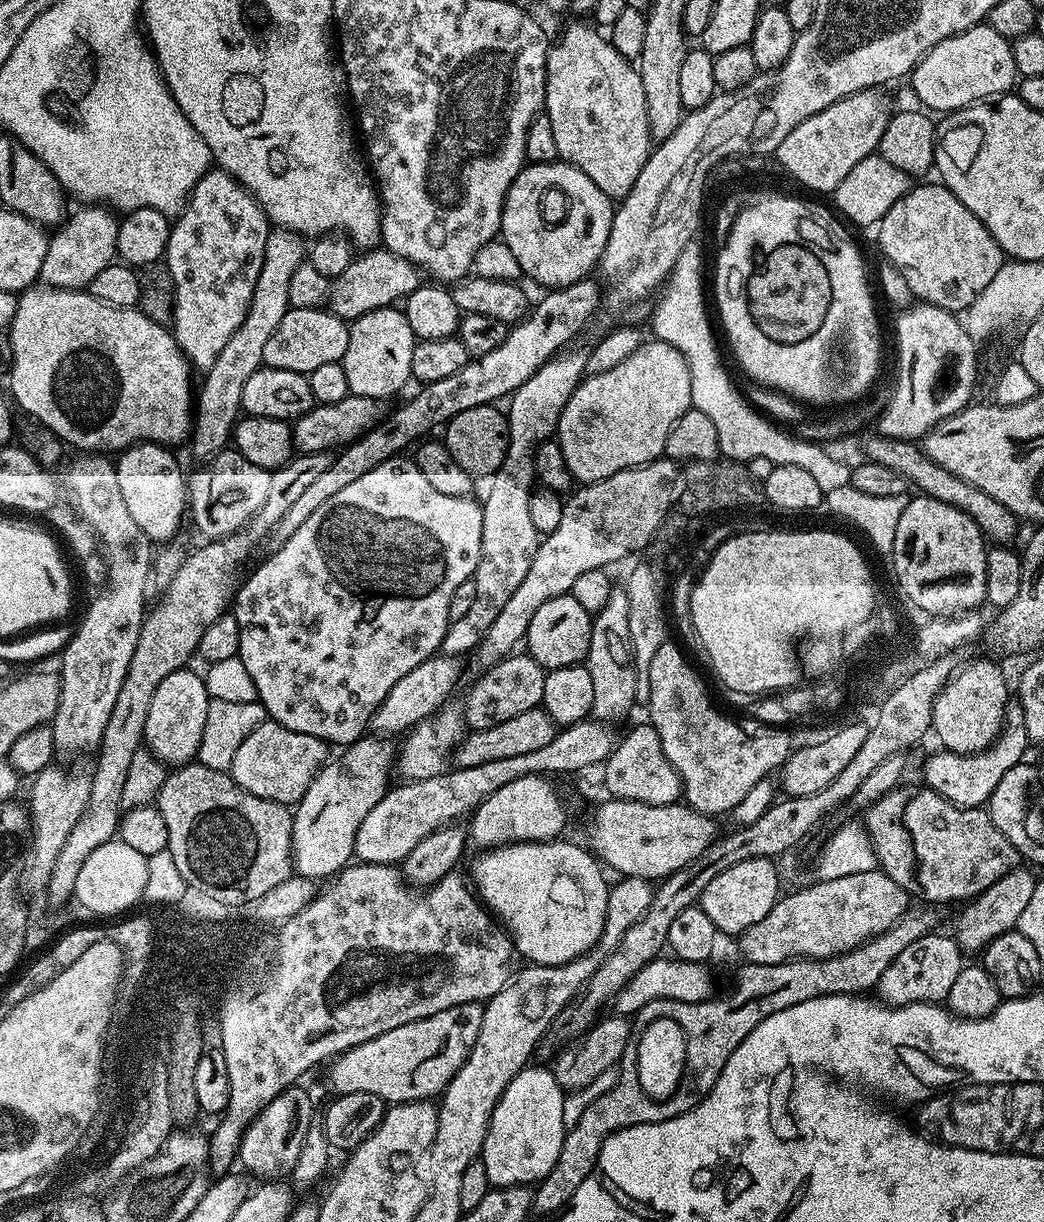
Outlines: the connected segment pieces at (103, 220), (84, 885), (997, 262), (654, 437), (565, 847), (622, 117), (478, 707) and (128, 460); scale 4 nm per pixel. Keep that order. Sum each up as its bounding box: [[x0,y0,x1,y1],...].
[[39,205,119,291],[75,838,148,916],[880,183,1006,313],[555,338,692,485],[472,838,610,966],[543,23,654,202],[462,654,546,731],[115,442,186,542]]

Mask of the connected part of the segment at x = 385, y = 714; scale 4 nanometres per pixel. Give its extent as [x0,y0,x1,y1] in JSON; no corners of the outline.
[371,654,461,738]

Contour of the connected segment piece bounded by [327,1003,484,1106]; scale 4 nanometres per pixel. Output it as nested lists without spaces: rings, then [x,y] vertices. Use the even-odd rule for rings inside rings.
[[[483,1003],[463,1004],[450,1006],[450,1010],[438,1010],[438,1014],[418,1018],[418,1022],[406,1022],[406,1026],[394,1026],[394,1030],[386,1030],[386,1034],[378,1034],[378,1038],[347,1048],[335,1057],[327,1065],[328,1084],[336,1094],[378,1094],[388,1106],[414,1100],[431,1101],[443,1093],[466,1062],[478,1038],[478,1030],[482,1030],[483,1014]]]

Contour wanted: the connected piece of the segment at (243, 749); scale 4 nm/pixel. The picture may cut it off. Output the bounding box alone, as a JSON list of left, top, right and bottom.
[230,718,329,806]

